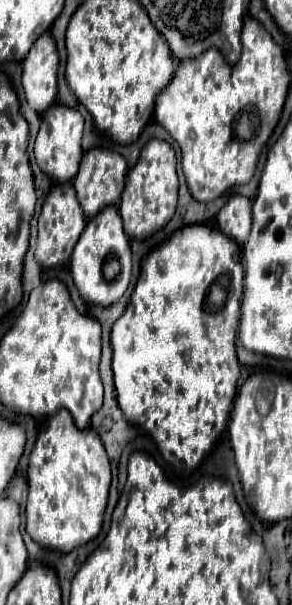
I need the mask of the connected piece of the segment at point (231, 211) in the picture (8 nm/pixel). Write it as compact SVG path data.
M233 195L227 205L217 215L217 225L221 233L227 233L239 245L245 243L251 229L251 199Z

